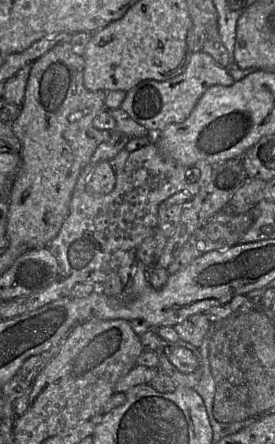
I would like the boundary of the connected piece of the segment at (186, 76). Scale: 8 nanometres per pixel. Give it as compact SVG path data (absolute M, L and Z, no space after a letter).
M193 52L185 70L166 81L144 80L129 90L120 108L143 125L150 134L157 134L167 126L185 121L198 100L211 86L232 86L235 79L228 69L219 65L208 53Z

